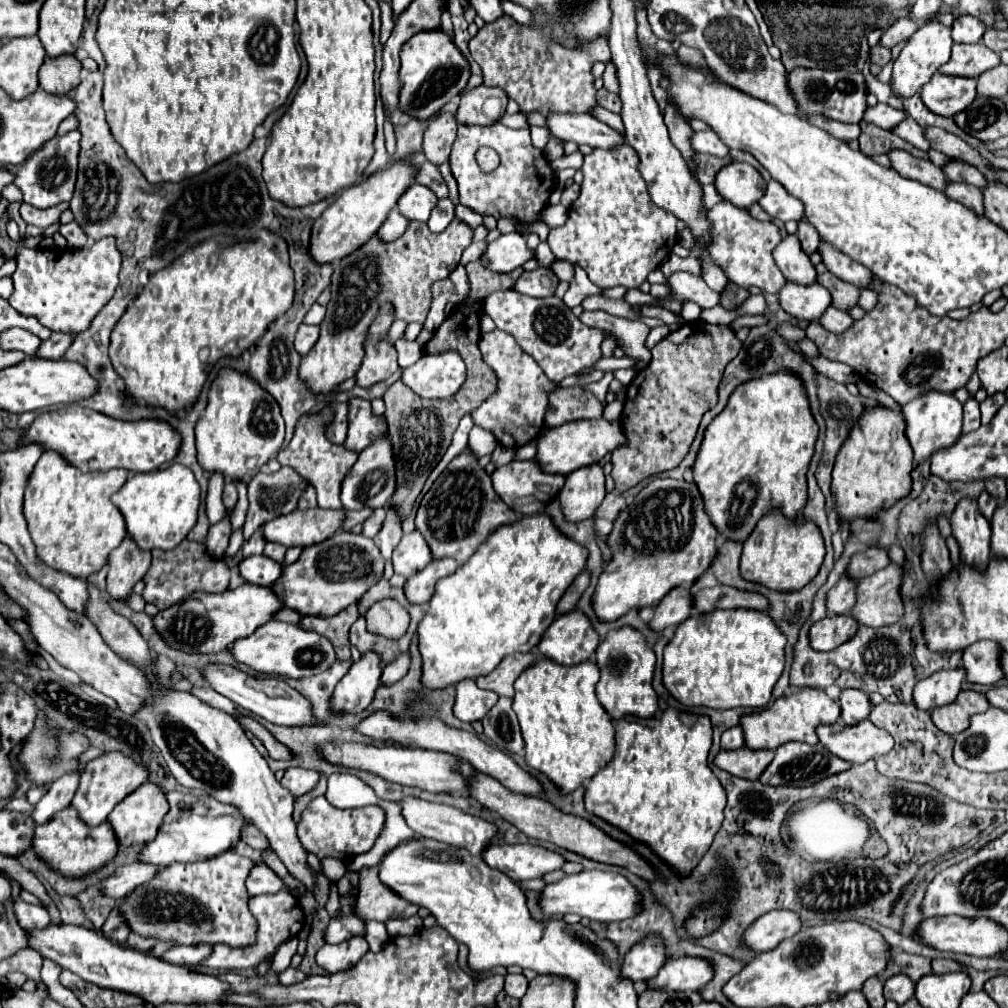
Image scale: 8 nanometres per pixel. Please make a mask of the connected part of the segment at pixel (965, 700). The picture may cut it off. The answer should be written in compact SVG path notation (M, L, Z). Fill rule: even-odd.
M963 690L955 698L955 702L933 708L931 710L931 720L941 732L947 732L947 734L955 736L969 726L969 718L973 714L985 712L987 708L989 708L989 702L983 694L979 694L975 690Z

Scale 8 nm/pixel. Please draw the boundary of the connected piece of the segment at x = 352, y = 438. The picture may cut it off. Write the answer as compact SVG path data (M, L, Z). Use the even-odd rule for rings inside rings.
M351 398L347 418L349 418L349 434L343 446L357 454L377 438L383 438L387 432L385 416L375 416L371 412L369 400Z

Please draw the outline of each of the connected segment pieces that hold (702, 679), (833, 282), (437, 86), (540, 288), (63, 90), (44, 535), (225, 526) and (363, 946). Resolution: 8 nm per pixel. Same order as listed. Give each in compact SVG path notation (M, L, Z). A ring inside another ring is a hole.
M729 608L691 614L665 646L663 684L685 706L763 708L785 668L785 634L767 612Z
M831 272L819 274L819 280L817 280L817 282L831 292L831 296L833 296L833 306L835 306L835 308L839 308L839 310L851 310L853 306L857 306L861 290L855 288L853 284L847 284L847 282L843 282L843 280L839 280L839 278L833 276Z
M419 32L407 40L401 50L401 68L399 68L399 110L417 118L421 122L433 118L451 98L467 86L471 72L467 60L461 56L459 48L449 40L449 36L439 32Z
M537 268L533 272L523 272L515 284L515 290L533 298L553 296L557 290L559 278L551 268Z
M57 56L57 58L45 58L41 70L39 70L39 86L47 92L55 94L67 94L79 84L79 70L81 62L75 56Z
M45 450L31 472L23 504L37 556L47 566L71 576L87 578L97 572L97 568L107 562L109 552L127 536L123 514L111 502L111 494L119 490L127 478L129 474L123 468L83 474L59 452Z
M231 510L225 512L225 518L219 520L215 526L209 528L209 536L207 536L207 550L211 552L211 556L215 558L223 558L227 546L229 546L229 538L231 538Z
M351 936L341 944L325 944L317 952L317 964L333 974L357 964L361 954L367 954L367 940L363 936Z

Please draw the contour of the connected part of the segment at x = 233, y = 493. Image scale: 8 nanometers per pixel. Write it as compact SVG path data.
M227 480L225 488L223 488L223 504L227 508L233 508L235 502L237 502L237 488L235 488L235 484L231 480Z

